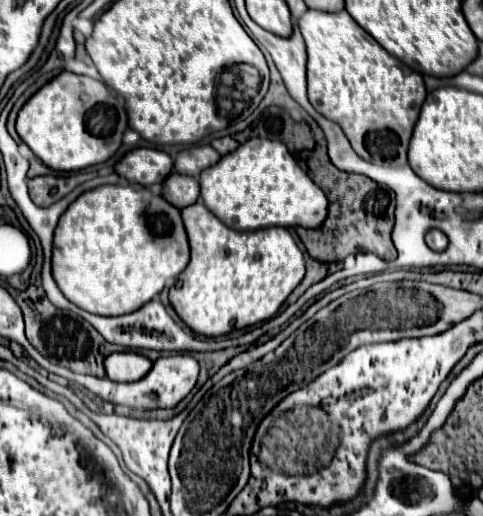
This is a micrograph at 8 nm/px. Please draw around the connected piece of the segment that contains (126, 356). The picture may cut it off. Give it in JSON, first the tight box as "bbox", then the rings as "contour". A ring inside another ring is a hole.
{"bbox":[105,351,153,381],"contour":[[[135,351],[111,353],[105,359],[105,373],[111,381],[137,381],[148,373],[153,363]]]}

